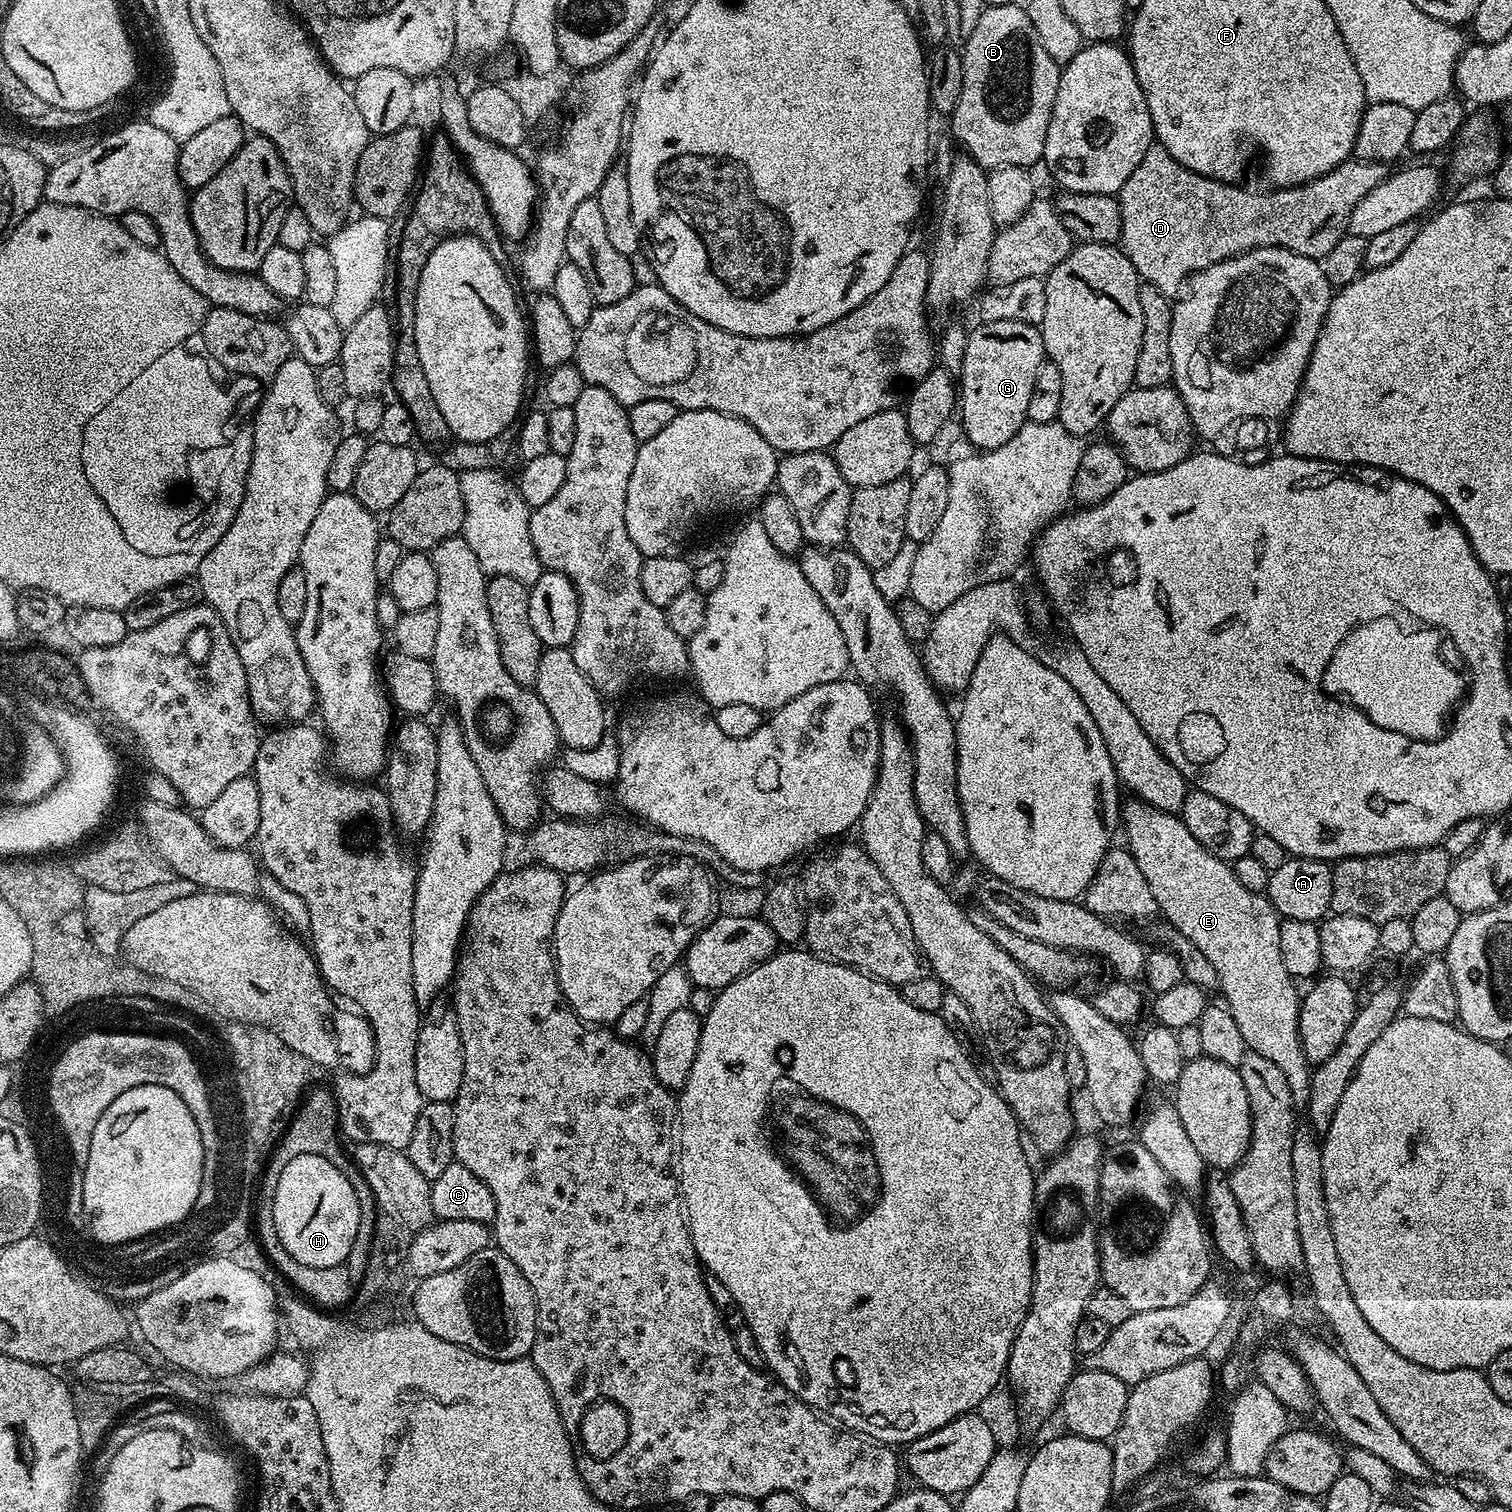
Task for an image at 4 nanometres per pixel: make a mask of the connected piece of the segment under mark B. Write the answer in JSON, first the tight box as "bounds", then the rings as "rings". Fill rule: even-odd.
{"bounds":[950,3,1061,170],"rings":[[[1019,3],[1017,4],[996,4],[985,7],[984,12],[978,18],[978,26],[974,26],[974,34],[962,46],[964,58],[964,73],[962,74],[962,95],[958,97],[958,106],[950,113],[952,120],[952,136],[961,144],[963,151],[974,158],[985,170],[1001,168],[1002,166],[1022,166],[1031,169],[1032,164],[1039,165],[1044,158],[1044,147],[1046,146],[1046,130],[1050,126],[1050,114],[1054,110],[1054,98],[1058,94],[1058,82],[1060,81],[1061,65],[1046,54],[1042,42],[1038,42],[1038,34],[1034,34],[1034,26],[1030,26],[1028,13],[1024,11]]]}

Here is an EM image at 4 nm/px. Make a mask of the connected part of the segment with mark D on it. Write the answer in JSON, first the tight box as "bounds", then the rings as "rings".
{"bounds":[1118,142,1389,298],"rings":[[[1153,142],[1150,150],[1146,150],[1146,158],[1138,162],[1138,170],[1126,178],[1118,193],[1122,214],[1118,244],[1130,258],[1141,281],[1158,286],[1158,290],[1169,298],[1175,297],[1195,272],[1255,248],[1285,248],[1319,261],[1331,250],[1334,242],[1338,242],[1338,238],[1345,236],[1354,206],[1358,206],[1358,202],[1362,202],[1362,198],[1366,198],[1366,194],[1370,194],[1370,190],[1374,190],[1374,186],[1378,186],[1389,172],[1389,165],[1349,158],[1326,175],[1305,184],[1268,190],[1272,192],[1251,192],[1248,188],[1240,188],[1239,183],[1227,184],[1194,174],[1194,170],[1186,170],[1186,166],[1182,166],[1182,162],[1173,158],[1159,142]]]}

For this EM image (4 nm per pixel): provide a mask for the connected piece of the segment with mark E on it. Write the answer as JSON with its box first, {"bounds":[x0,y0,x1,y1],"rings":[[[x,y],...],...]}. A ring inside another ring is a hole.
{"bounds":[1122,799,1313,1106],"rings":[[[1129,799],[1122,808],[1122,829],[1128,852],[1138,862],[1138,870],[1150,885],[1154,893],[1154,902],[1159,915],[1167,923],[1173,924],[1182,935],[1190,938],[1206,958],[1214,965],[1214,974],[1218,974],[1219,991],[1224,991],[1223,1003],[1234,1014],[1234,1022],[1242,1030],[1242,1038],[1246,1038],[1249,1052],[1262,1054],[1262,1058],[1274,1062],[1278,1070],[1286,1077],[1286,1086],[1290,1086],[1292,1102],[1297,1106],[1308,1103],[1311,1090],[1313,1065],[1309,1064],[1302,1050],[1300,1041],[1300,1001],[1301,993],[1296,993],[1294,978],[1286,970],[1282,962],[1282,946],[1278,946],[1280,921],[1282,919],[1276,908],[1268,901],[1264,892],[1246,890],[1236,877],[1235,867],[1229,861],[1218,858],[1206,850],[1186,830],[1179,815],[1175,812],[1163,812],[1154,806],[1145,804],[1143,800]]]}

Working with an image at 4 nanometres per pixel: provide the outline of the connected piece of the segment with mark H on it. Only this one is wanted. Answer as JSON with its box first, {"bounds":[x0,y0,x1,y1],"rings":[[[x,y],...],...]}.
{"bounds":[274,1154,359,1268],"rings":[[[298,1154],[294,1158],[290,1158],[290,1162],[286,1162],[286,1170],[282,1170],[282,1178],[278,1178],[278,1190],[274,1190],[274,1230],[278,1230],[278,1238],[282,1242],[286,1254],[290,1254],[290,1258],[294,1258],[302,1266],[311,1268],[333,1268],[345,1263],[350,1254],[350,1246],[354,1246],[354,1238],[358,1234],[359,1217],[358,1197],[354,1194],[354,1186],[350,1186],[343,1168],[334,1166],[327,1158],[318,1154]]]}

